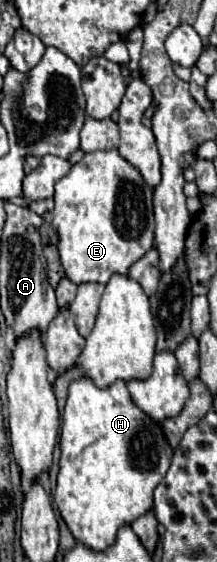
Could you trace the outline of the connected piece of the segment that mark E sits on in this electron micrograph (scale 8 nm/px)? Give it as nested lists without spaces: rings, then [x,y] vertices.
[[[117,149],[85,153],[85,157],[73,165],[73,169],[55,185],[55,209],[53,225],[59,233],[59,255],[65,275],[73,283],[107,283],[113,273],[127,273],[129,267],[141,259],[153,247],[153,189],[143,181],[141,173],[125,161]]]

